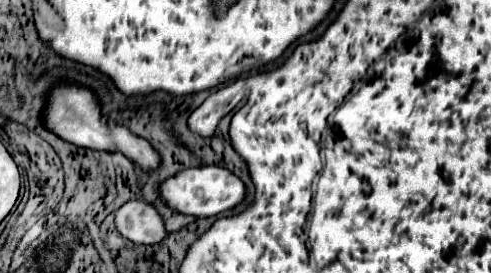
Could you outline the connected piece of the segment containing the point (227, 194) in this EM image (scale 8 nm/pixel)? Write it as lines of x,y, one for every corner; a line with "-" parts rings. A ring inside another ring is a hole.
193,167
175,173
159,185
159,195
165,199
167,207
193,217
211,217
233,209
245,197
245,185
223,167

